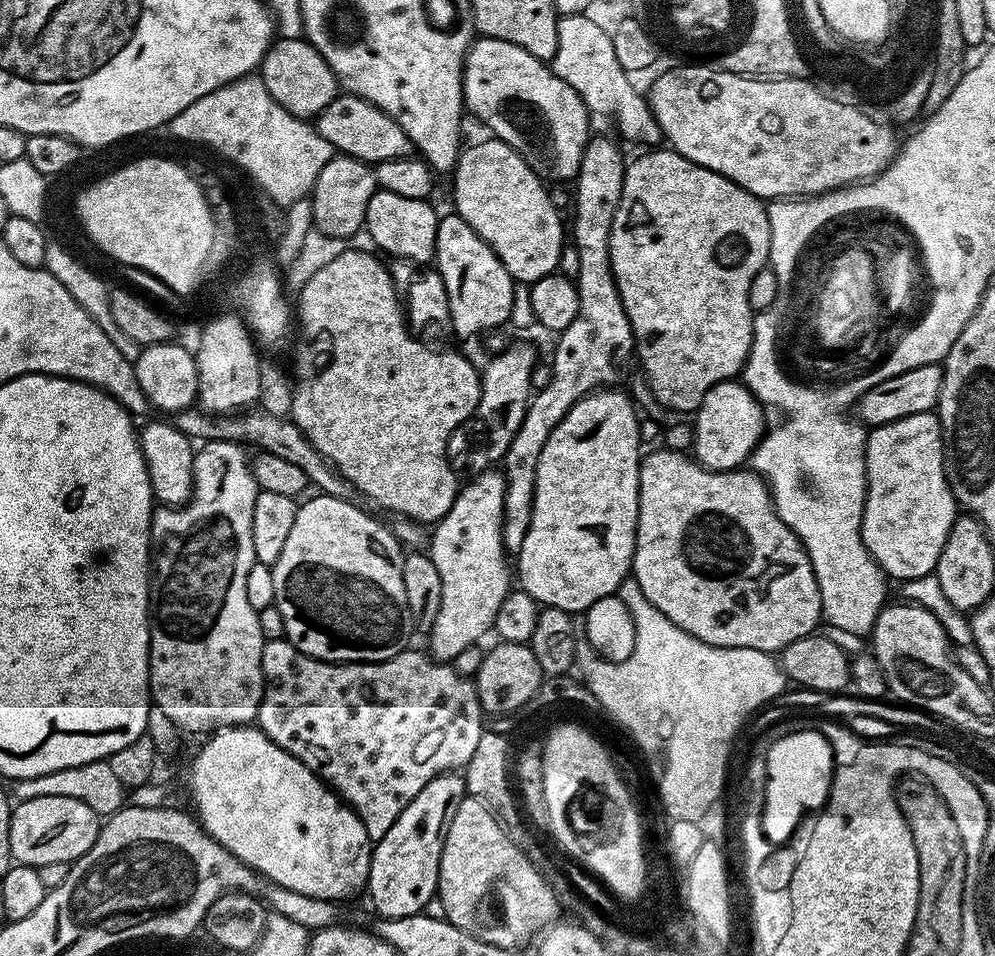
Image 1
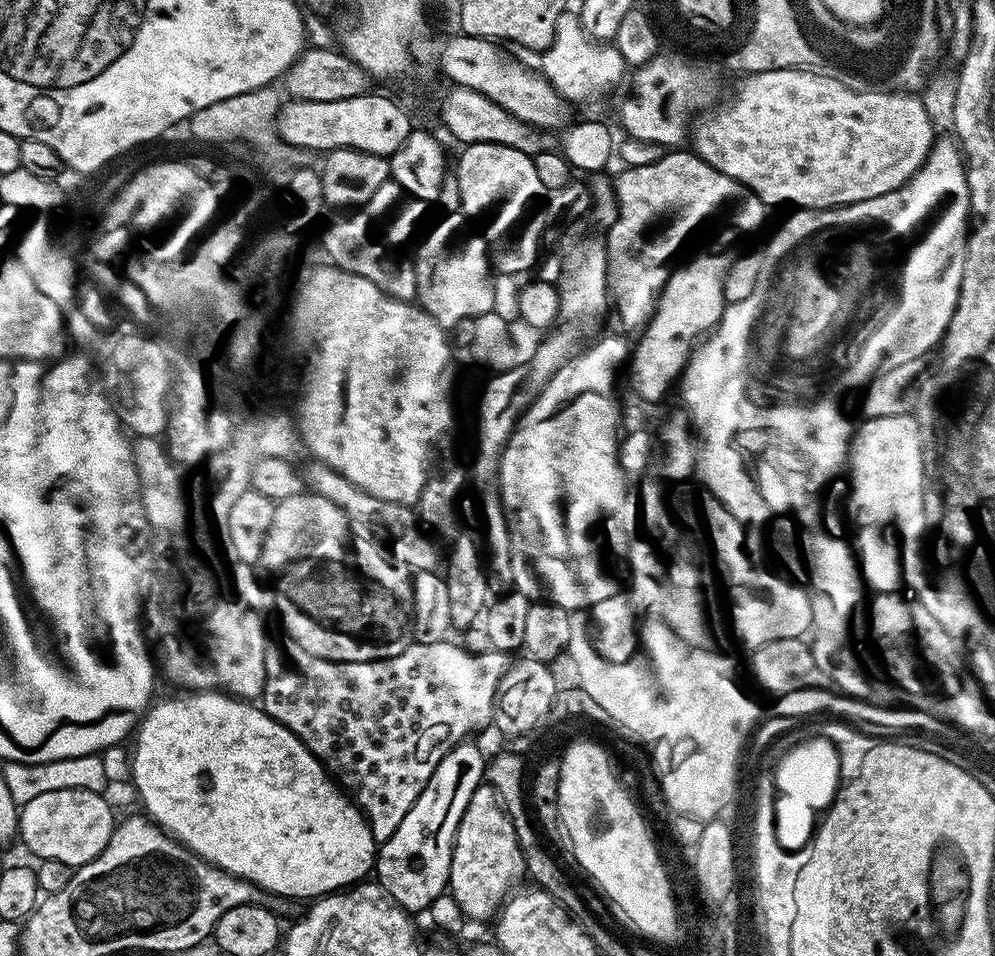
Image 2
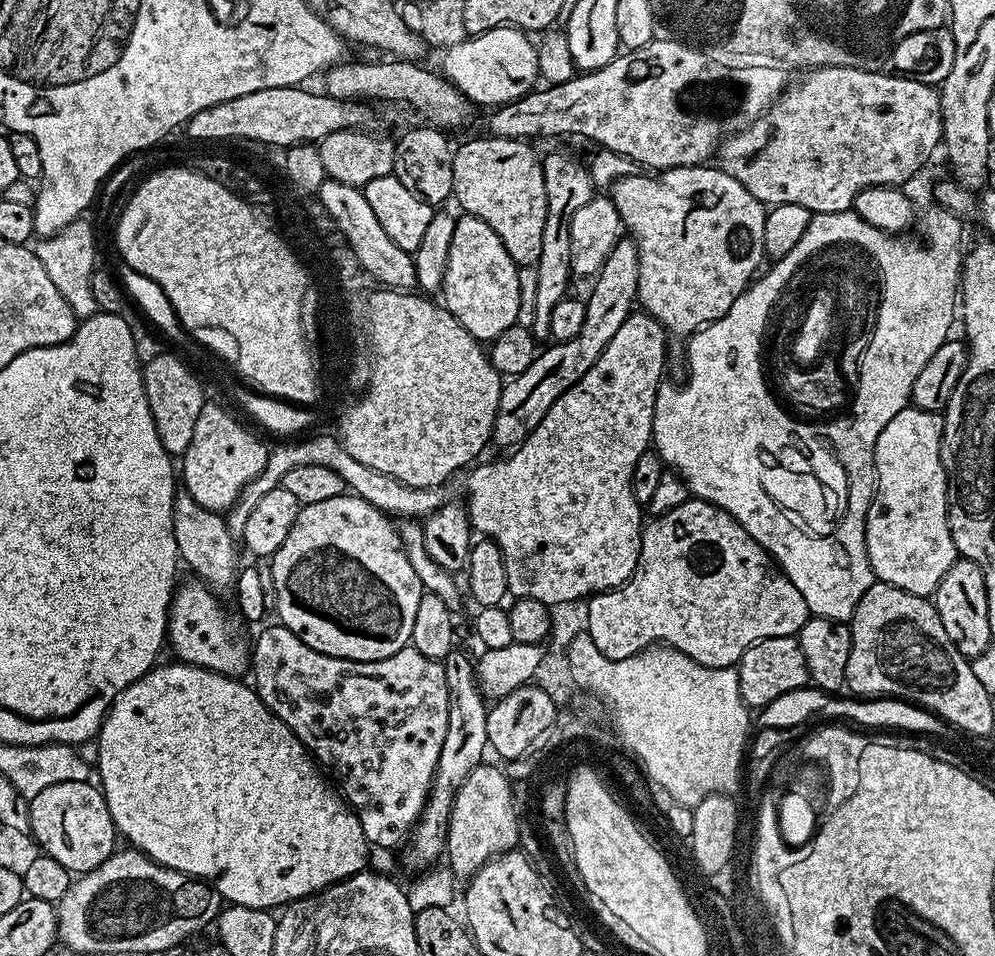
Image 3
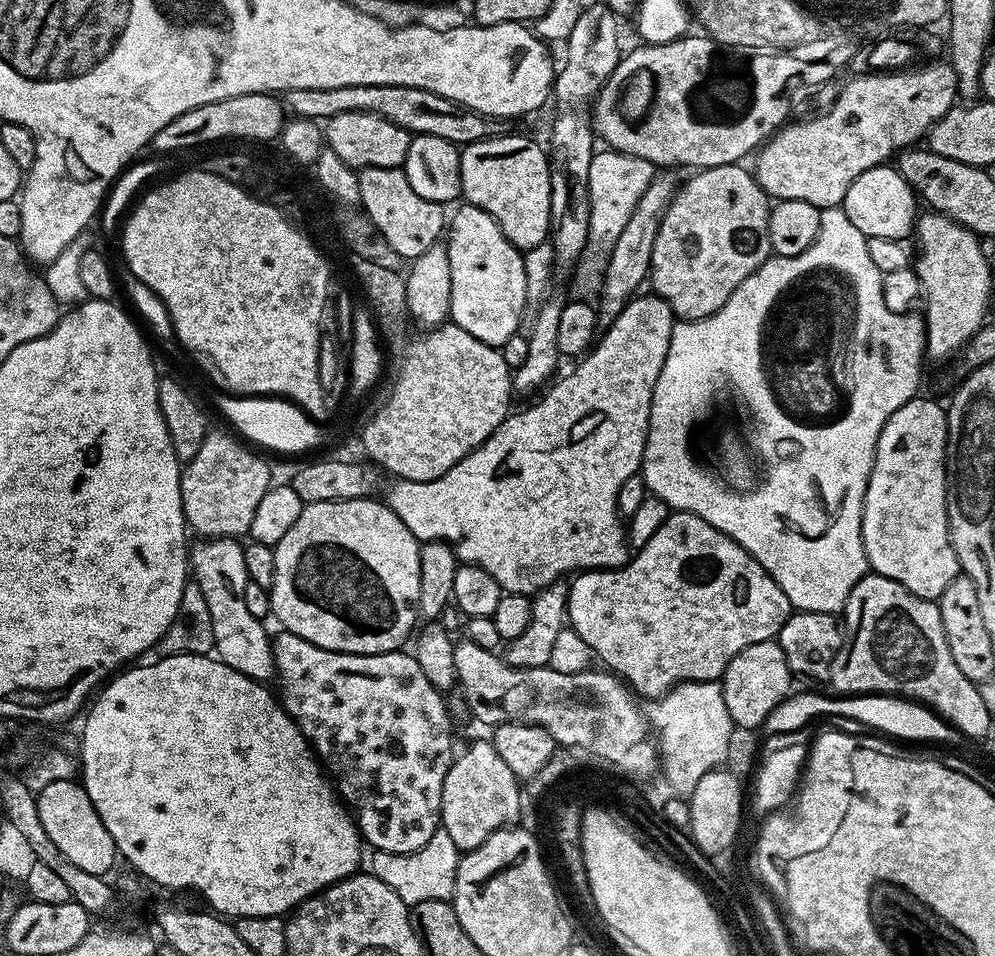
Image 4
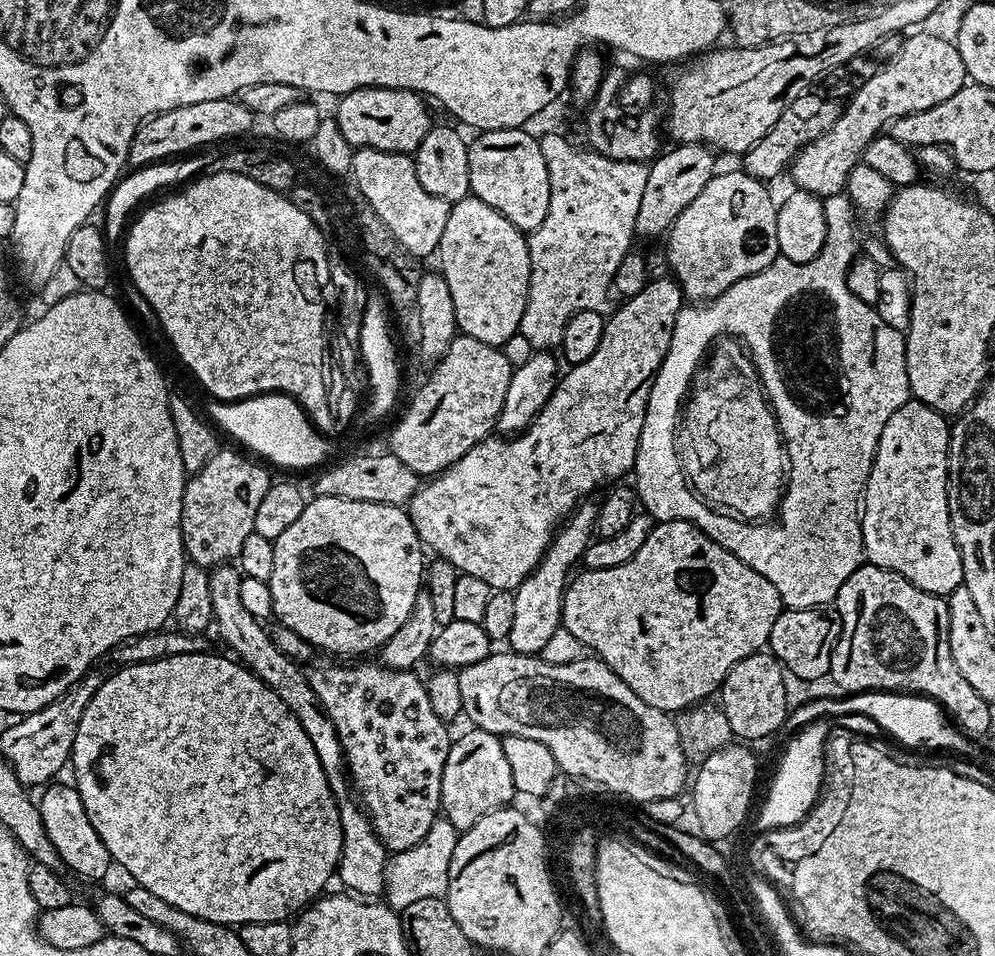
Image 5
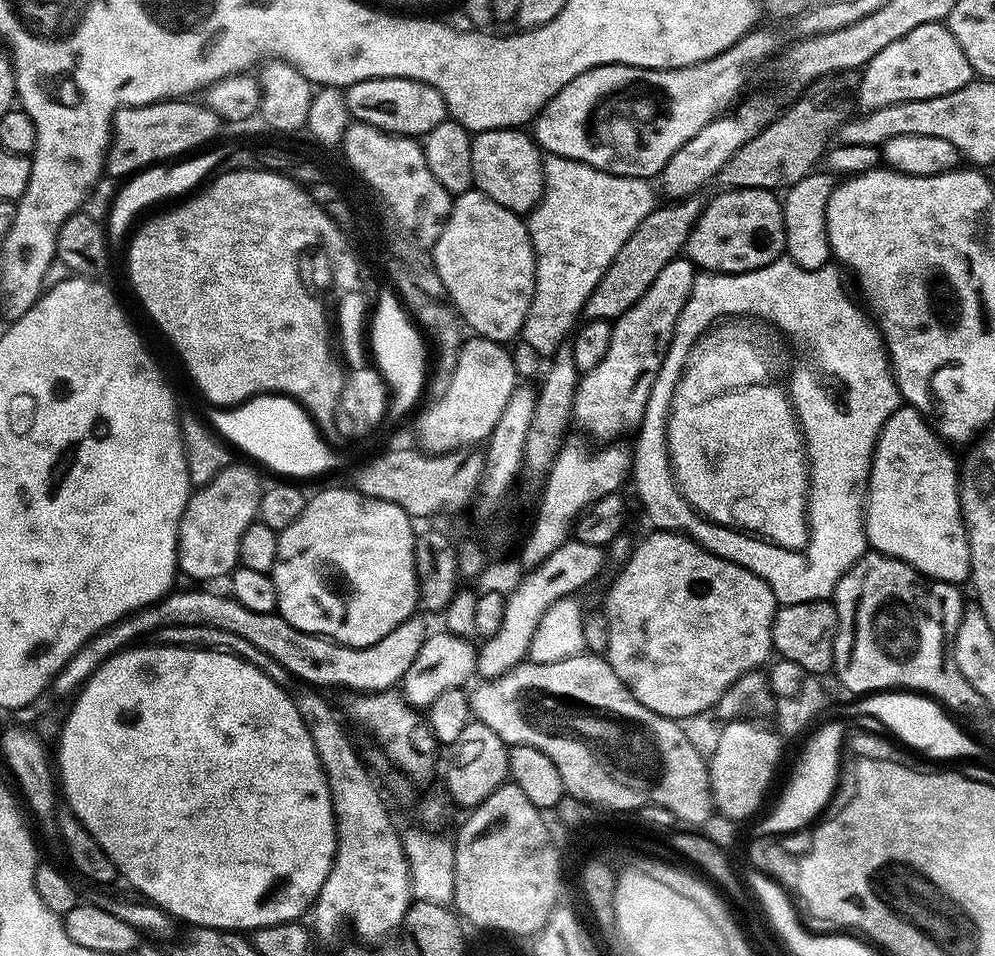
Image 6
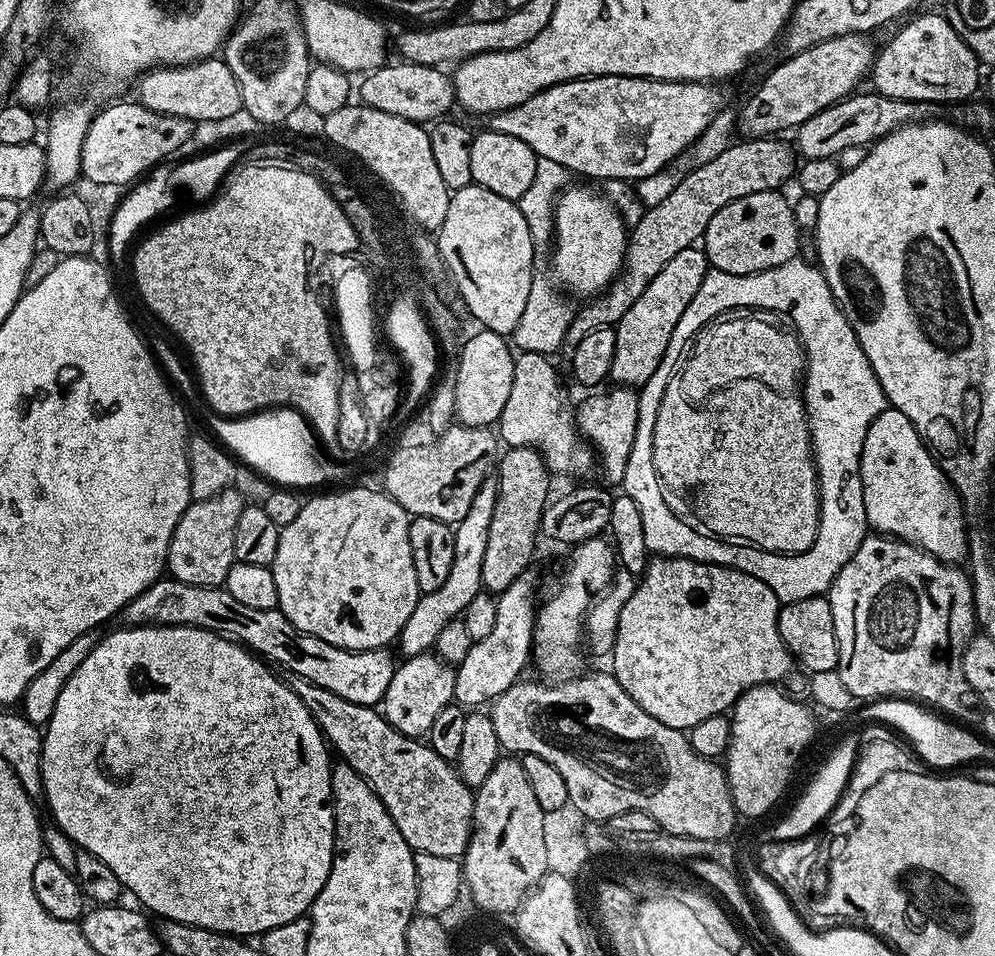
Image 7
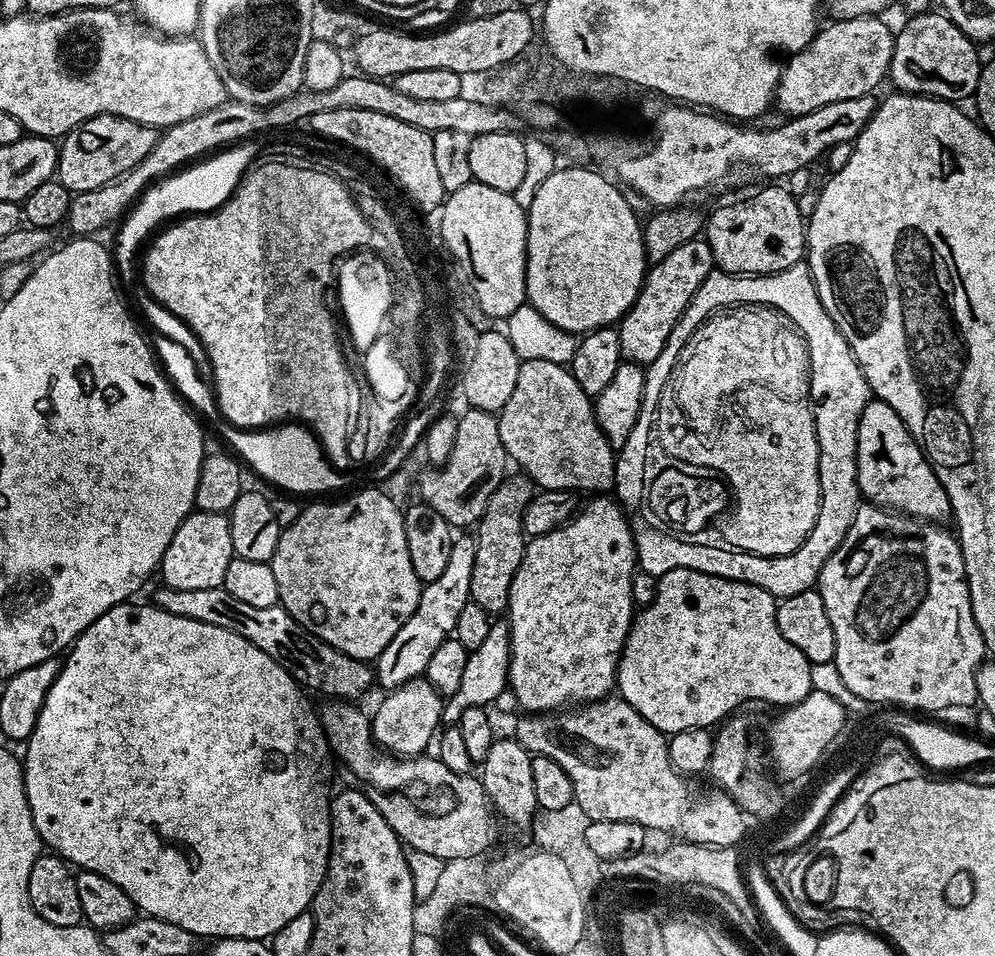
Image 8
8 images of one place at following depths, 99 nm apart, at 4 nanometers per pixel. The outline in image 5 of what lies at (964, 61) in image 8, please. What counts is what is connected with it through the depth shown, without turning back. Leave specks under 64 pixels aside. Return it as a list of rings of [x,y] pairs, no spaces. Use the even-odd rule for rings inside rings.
[[[917,31],[917,36],[909,35],[900,53],[881,67],[852,96],[842,118],[826,130],[814,142],[810,142],[797,152],[791,165],[790,177],[797,189],[812,192],[821,198],[845,191],[848,176],[856,164],[861,163],[867,144],[885,131],[892,121],[918,110],[930,110],[938,102],[946,102],[950,94],[958,94],[968,80],[968,71],[951,39],[943,40],[940,36],[931,36],[928,32]]]

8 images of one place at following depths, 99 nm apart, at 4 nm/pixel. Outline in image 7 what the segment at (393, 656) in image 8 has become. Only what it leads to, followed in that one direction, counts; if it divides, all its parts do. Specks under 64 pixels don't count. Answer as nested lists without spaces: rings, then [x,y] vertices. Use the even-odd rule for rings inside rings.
[[[495,475],[488,476],[486,482],[474,494],[474,502],[470,502],[470,511],[454,525],[454,560],[450,574],[438,590],[421,595],[418,606],[406,618],[406,626],[402,626],[398,637],[401,657],[417,656],[429,651],[435,645],[439,634],[451,620],[463,617],[466,605],[474,598],[474,594],[482,591],[482,557],[486,554],[486,538],[490,535],[490,518],[494,514],[494,502],[498,498],[498,486]]]

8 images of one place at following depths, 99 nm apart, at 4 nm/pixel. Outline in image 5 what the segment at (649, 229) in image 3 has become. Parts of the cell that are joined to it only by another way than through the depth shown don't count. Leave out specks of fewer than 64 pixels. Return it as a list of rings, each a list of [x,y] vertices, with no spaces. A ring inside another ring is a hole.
[[[743,170],[737,172],[717,171],[702,186],[702,194],[678,214],[666,233],[668,240],[668,268],[681,292],[692,302],[711,302],[717,300],[724,291],[729,290],[742,278],[750,278],[759,271],[766,270],[780,256],[776,218],[777,201],[772,201],[768,193],[769,185],[756,180]]]

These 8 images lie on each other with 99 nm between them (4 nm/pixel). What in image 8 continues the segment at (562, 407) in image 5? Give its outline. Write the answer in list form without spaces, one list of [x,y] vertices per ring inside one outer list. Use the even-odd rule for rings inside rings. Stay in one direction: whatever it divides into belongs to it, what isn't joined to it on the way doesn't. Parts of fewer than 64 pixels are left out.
[[[697,238],[678,246],[678,250],[670,250],[666,258],[655,261],[644,277],[644,286],[638,298],[632,303],[632,309],[619,321],[618,331],[622,342],[622,357],[627,363],[646,366],[662,354],[662,346],[666,346],[666,338],[670,338],[670,330],[682,318],[686,306],[694,298],[698,286],[706,282],[706,274],[714,270],[712,248],[707,239]]]

